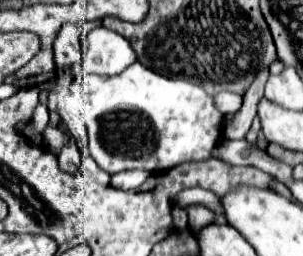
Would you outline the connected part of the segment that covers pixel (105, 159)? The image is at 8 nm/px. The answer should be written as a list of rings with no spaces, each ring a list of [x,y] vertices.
[[[135,63],[119,77],[95,77],[83,75],[73,81],[73,87],[81,85],[87,97],[87,117],[85,125],[89,131],[91,157],[109,175],[127,169],[147,169],[165,171],[187,161],[207,161],[223,135],[223,113],[215,107],[215,99],[199,85],[185,79],[171,79]]]

